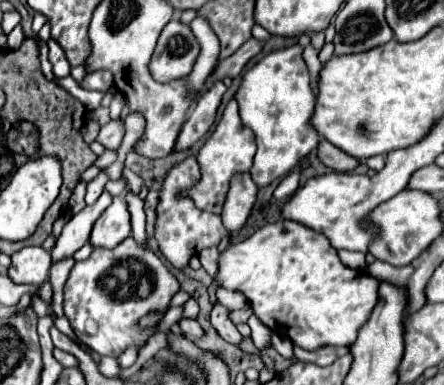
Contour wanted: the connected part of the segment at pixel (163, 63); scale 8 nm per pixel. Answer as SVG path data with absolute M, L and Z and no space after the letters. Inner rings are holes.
M172 18L162 30L150 58L150 74L156 82L170 82L186 76L198 56L198 42L190 28Z

